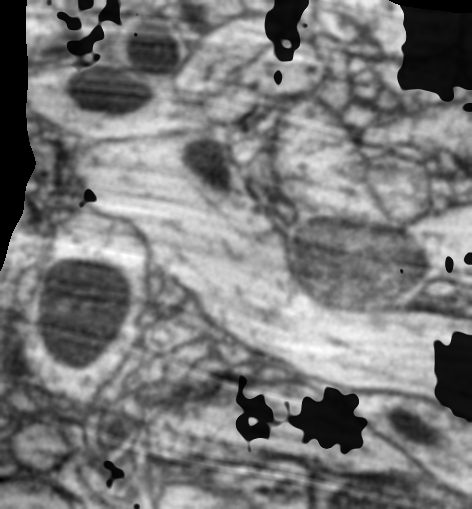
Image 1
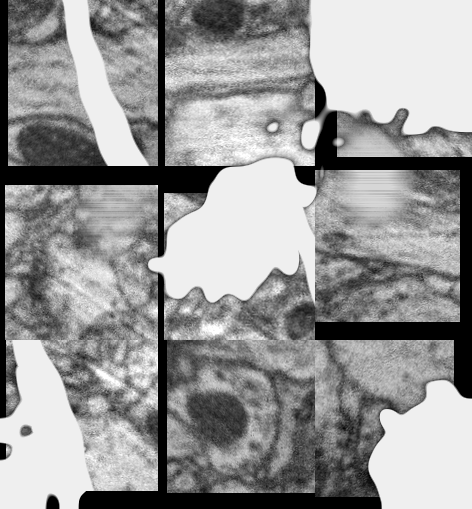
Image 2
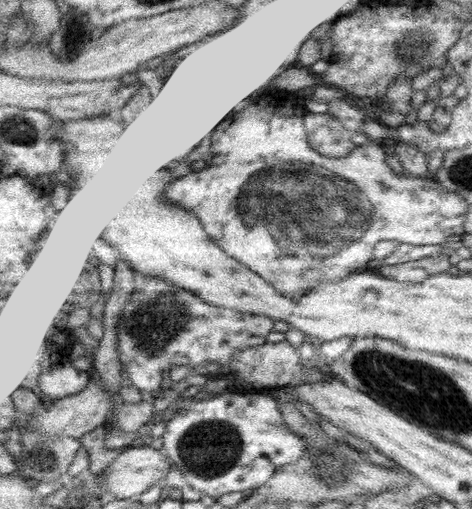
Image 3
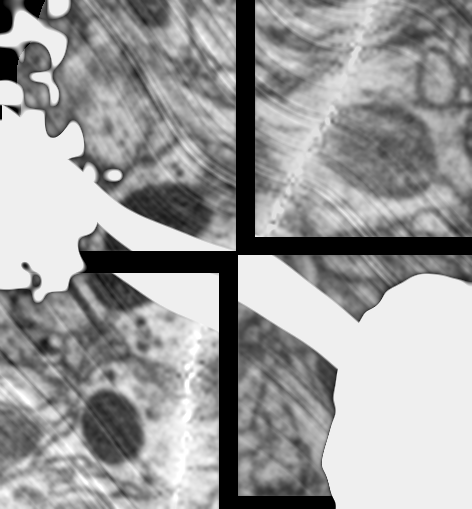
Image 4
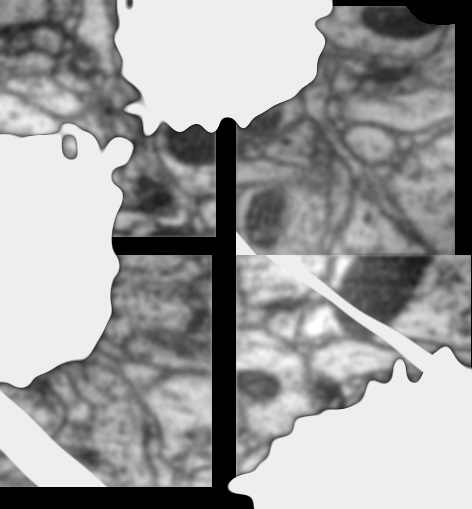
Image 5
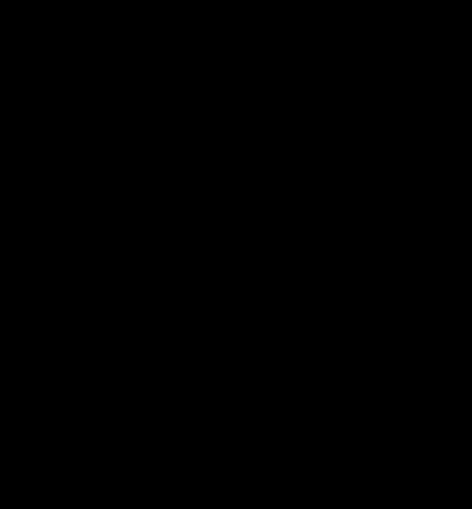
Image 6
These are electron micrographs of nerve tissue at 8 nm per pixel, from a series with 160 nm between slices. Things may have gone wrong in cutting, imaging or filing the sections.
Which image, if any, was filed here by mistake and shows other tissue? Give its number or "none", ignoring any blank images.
none

